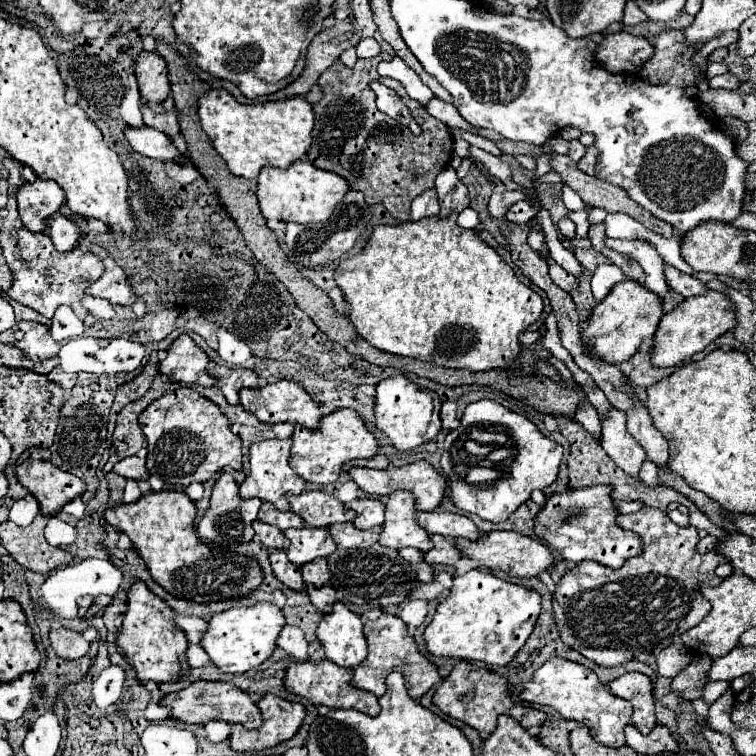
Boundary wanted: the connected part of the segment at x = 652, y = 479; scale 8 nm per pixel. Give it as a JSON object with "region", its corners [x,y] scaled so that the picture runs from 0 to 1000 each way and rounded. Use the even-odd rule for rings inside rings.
{"region":[[[858,608],[851,611],[851,619],[848,619],[848,635],[858,643],[858,646],[866,646],[874,640],[872,635],[872,619],[866,614],[861,614]]]}

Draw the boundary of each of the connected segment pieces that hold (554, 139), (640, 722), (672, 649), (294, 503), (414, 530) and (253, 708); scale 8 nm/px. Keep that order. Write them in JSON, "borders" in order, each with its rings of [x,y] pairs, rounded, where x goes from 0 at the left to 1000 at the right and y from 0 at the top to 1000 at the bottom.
{"borders":[[[[726,180],[726,185],[721,188],[731,201],[737,201],[737,204],[750,204],[750,185],[747,183],[742,183],[742,180]]],[[[832,889],[829,894],[821,894],[803,905],[806,915],[827,923],[837,931],[837,960],[848,971],[858,971],[866,960],[866,926],[864,926],[864,907],[856,894],[848,889]]],[[[885,854],[880,860],[872,862],[869,868],[869,881],[872,881],[872,892],[890,897],[898,892],[901,884],[906,884],[914,873],[914,862],[906,854]]],[[[414,648],[414,651],[401,651],[396,656],[382,656],[385,675],[393,677],[403,690],[411,696],[433,698],[446,690],[464,690],[467,675],[456,672],[451,664],[446,664],[438,653]]],[[[525,648],[512,659],[512,675],[509,675],[509,690],[504,696],[501,720],[512,725],[536,725],[546,722],[557,730],[565,730],[570,725],[567,706],[560,704],[560,698],[549,690],[549,664],[544,653]]],[[[274,899],[255,902],[245,913],[216,921],[213,934],[224,937],[229,952],[239,952],[245,958],[271,958],[276,952],[295,952],[295,955],[319,955],[327,963],[340,963],[345,955],[340,931],[303,902],[274,902]]]]}

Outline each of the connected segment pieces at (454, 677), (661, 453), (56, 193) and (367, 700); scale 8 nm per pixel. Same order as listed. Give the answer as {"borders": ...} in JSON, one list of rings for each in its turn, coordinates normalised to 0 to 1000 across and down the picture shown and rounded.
{"borders":[[[[607,876],[597,886],[597,892],[575,913],[573,931],[583,942],[589,942],[591,947],[604,950],[604,952],[610,952],[610,955],[626,960],[628,966],[642,968],[642,971],[649,971],[649,963],[655,963],[655,955],[657,955],[660,944],[679,947],[692,963],[713,960],[721,952],[721,942],[676,929],[673,907],[671,907],[671,899],[665,894],[660,894],[660,892],[644,886],[644,884],[636,884],[631,878],[620,878],[620,876]]],[[[845,537],[845,542],[840,542],[840,548],[829,548],[829,571],[851,590],[851,595],[861,611],[866,611],[872,619],[882,622],[885,585],[864,563],[864,556],[856,548],[853,537]]],[[[49,235],[46,241],[33,241],[22,251],[25,288],[41,307],[57,307],[60,288],[73,283],[83,267],[86,257],[73,238]]],[[[425,873],[425,876],[388,876],[382,878],[382,884],[377,886],[377,910],[393,921],[401,921],[403,926],[409,926],[411,931],[427,931],[435,937],[467,937],[475,942],[483,942],[488,947],[501,944],[501,931],[499,931],[499,921],[485,918],[480,913],[472,913],[470,907],[464,907],[464,894],[467,886],[464,884],[448,884],[435,873]]]]}

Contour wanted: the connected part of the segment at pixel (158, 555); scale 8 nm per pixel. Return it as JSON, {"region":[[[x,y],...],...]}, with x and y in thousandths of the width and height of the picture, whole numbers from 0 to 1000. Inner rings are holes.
{"region":[[[218,648],[187,656],[176,667],[160,672],[142,672],[139,690],[165,704],[184,735],[192,741],[202,767],[213,772],[224,786],[255,796],[282,796],[298,791],[313,791],[335,783],[345,765],[343,746],[316,733],[290,730],[271,722],[258,706],[258,667],[245,651]]]}

